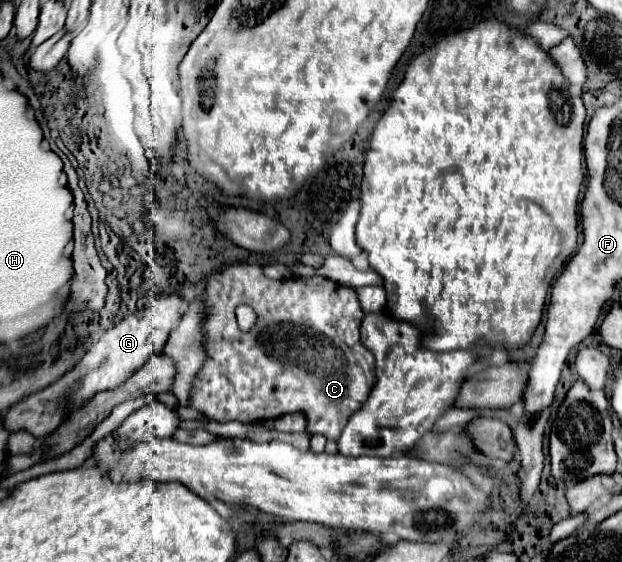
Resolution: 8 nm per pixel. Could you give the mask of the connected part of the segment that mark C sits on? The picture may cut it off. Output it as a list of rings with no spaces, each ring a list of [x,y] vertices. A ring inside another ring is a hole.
[[[235,263],[235,265],[229,265],[227,269],[223,271],[217,271],[217,273],[211,273],[209,275],[209,281],[207,281],[207,291],[205,291],[205,301],[207,301],[207,313],[209,317],[205,319],[205,347],[207,347],[207,363],[203,365],[203,369],[199,371],[197,379],[195,379],[195,389],[193,389],[193,395],[191,395],[191,405],[199,411],[203,411],[205,415],[209,415],[213,421],[241,421],[241,423],[249,423],[249,421],[259,421],[259,419],[277,419],[285,413],[305,413],[307,419],[309,419],[309,425],[307,425],[307,431],[311,435],[315,433],[323,433],[329,441],[337,441],[343,427],[347,425],[347,419],[367,401],[369,397],[369,391],[373,389],[375,385],[375,361],[373,361],[373,353],[369,349],[365,349],[361,345],[361,339],[359,339],[359,325],[361,325],[361,319],[363,319],[363,309],[359,305],[359,299],[357,299],[357,291],[353,287],[345,287],[345,285],[339,285],[327,277],[289,277],[289,279],[283,279],[283,281],[275,281],[275,279],[267,279],[261,271],[259,265],[249,265],[249,263]],[[237,305],[253,305],[253,311],[257,313],[257,323],[251,331],[247,333],[261,333],[261,341],[257,341],[257,347],[255,347],[255,365],[243,365],[241,359],[237,357],[239,355],[239,347],[231,345],[229,339],[237,337],[239,333],[243,333],[239,327],[237,327],[237,321],[235,321],[235,307]],[[347,335],[353,335],[353,339],[349,341]]]

